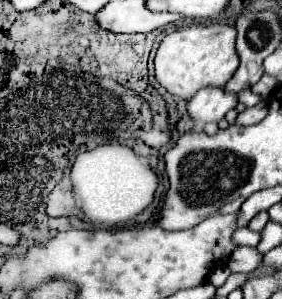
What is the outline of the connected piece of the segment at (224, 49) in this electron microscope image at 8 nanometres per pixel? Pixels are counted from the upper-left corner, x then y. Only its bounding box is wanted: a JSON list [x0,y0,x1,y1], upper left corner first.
[155,23,239,101]

